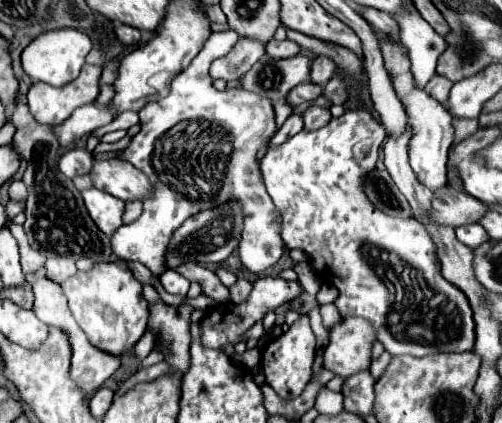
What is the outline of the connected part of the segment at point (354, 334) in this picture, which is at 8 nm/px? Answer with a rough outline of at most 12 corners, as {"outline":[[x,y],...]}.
{"outline":[[362,317],[330,329],[324,367],[342,379],[366,371],[376,329]]}

